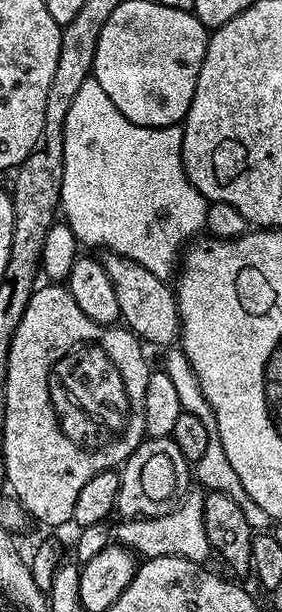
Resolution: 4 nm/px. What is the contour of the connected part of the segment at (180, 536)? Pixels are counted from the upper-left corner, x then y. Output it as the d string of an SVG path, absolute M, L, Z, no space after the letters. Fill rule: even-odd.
M188 493L183 503L165 516L116 521L116 526L115 524L113 526L114 541L143 560L173 556L174 558L184 558L190 562L206 563L208 561L206 558L212 557L213 551L209 544L209 536L205 536L204 495L195 493Z

